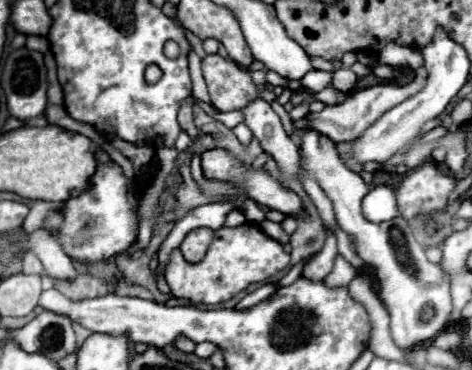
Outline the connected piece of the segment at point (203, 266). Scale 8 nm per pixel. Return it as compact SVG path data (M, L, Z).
M244 224L238 228L222 226L214 232L214 240L200 264L184 262L180 248L174 248L166 268L166 280L174 298L190 300L192 304L220 304L246 290L250 284L264 282L284 270L290 264L290 256L282 246L268 238L256 224Z

